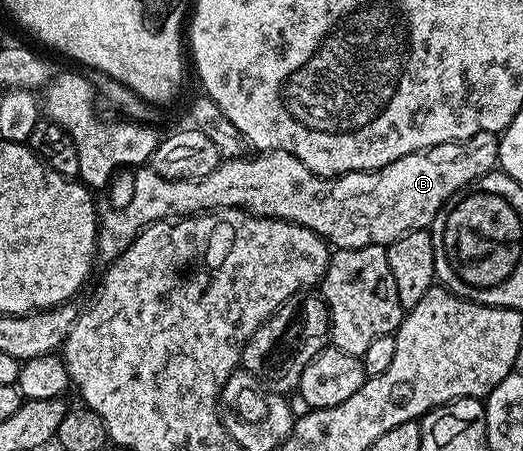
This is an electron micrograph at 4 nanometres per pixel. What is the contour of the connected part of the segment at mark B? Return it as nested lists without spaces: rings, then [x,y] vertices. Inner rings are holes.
[[[494,131],[477,133],[462,143],[443,143],[440,147],[432,147],[430,151],[406,155],[376,171],[351,171],[338,177],[313,173],[308,167],[301,165],[297,157],[284,151],[265,151],[252,156],[252,159],[223,159],[219,167],[204,179],[166,179],[149,165],[134,168],[130,172],[131,184],[127,187],[127,196],[120,203],[107,203],[104,207],[102,204],[98,208],[99,236],[95,242],[98,258],[103,261],[117,258],[139,236],[139,232],[151,223],[198,215],[220,207],[237,207],[251,215],[261,215],[264,219],[284,219],[305,229],[313,229],[313,233],[326,239],[335,249],[369,245],[381,247],[410,231],[430,228],[437,213],[452,195],[469,186],[474,179],[496,170],[499,162],[499,135]]]

